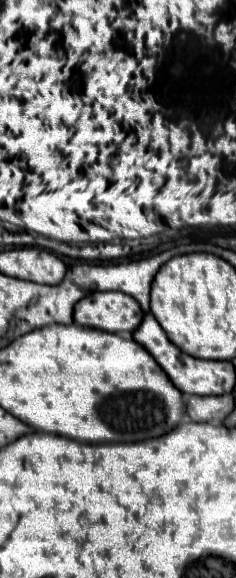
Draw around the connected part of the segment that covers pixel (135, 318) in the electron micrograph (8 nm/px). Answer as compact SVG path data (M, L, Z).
M92 292L74 306L74 322L106 332L134 332L142 320L142 308L122 292Z

